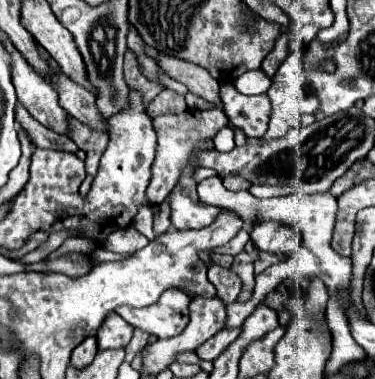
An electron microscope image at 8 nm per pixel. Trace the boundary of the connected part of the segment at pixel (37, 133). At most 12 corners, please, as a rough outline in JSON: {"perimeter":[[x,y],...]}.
{"perimeter":[[16,106],[16,120],[36,148],[78,150],[66,134],[42,126]]}

